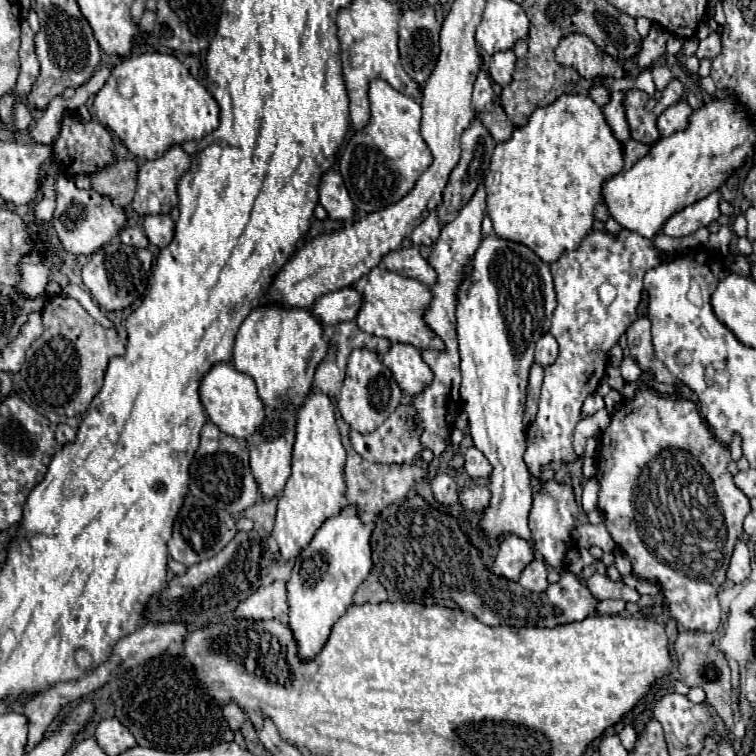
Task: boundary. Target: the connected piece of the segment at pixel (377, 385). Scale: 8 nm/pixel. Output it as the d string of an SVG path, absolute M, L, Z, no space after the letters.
M355 349L347 363L347 377L343 381L341 393L337 395L337 407L343 421L357 433L371 433L377 429L401 403L401 389L391 377L391 371L381 363L379 355L367 349Z

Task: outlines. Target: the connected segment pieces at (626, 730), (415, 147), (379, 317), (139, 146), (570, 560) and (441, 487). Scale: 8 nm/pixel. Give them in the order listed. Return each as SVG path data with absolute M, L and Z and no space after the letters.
M631 725L623 727L623 731L619 733L619 739L621 739L623 747L625 747L625 749L631 753L631 751L633 751L633 747L635 747L635 741L637 741L637 735L635 735L633 727L631 727Z
M373 79L369 83L369 105L369 123L343 143L339 155L339 171L361 215L403 199L413 189L419 175L433 163L433 155L419 131L421 107L411 97L391 89L391 85L381 79Z
M375 267L371 269L371 273L361 277L351 287L357 289L359 295L363 297L363 305L355 317L355 323L361 331L377 335L377 337L385 337L391 343L409 343L417 349L421 347L423 349L443 349L443 343L431 333L431 329L427 329L423 321L423 311L427 303L431 301L431 293L427 285L411 281L387 269Z
M141 53L137 57L125 59L115 65L105 85L97 91L93 103L99 123L107 125L113 135L139 159L157 159L171 145L181 145L183 141L199 141L215 125L219 125L219 105L215 97L189 73L189 69L169 53Z
M571 549L571 551L567 553L565 561L567 561L567 569L579 575L583 567L587 567L587 565L593 563L593 557L589 555L587 549Z
M439 473L433 477L431 481L431 491L435 501L439 501L445 507L453 507L457 505L457 483L451 475L447 473Z

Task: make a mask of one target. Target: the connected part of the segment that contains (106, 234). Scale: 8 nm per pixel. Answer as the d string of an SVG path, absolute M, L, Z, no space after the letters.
M63 173L57 179L57 207L53 213L53 229L61 247L75 255L91 255L95 249L109 243L125 223L127 215L123 209L113 207L107 197L97 195L95 191L81 191L75 187L75 181L67 181Z

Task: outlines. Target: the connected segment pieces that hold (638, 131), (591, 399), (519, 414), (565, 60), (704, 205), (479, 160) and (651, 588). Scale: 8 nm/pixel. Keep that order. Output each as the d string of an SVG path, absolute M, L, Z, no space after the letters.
M671 79L669 85L663 89L663 97L659 101L651 101L645 91L631 89L625 91L625 115L631 131L631 139L653 145L661 135L657 131L657 117L673 103L677 103L683 95L683 85L677 79Z
M591 393L587 399L585 399L585 403L583 403L583 417L593 417L599 409L603 409L605 407L605 403L603 403L603 397L599 395L599 393Z
M495 235L485 237L473 257L473 273L461 283L457 299L463 409L469 417L475 447L493 467L487 479L491 499L481 511L479 529L489 539L503 539L505 535L529 539L527 519L533 507L533 487L523 461L527 449L523 411L535 343L547 333L555 311L549 265L525 245L503 241Z
M579 33L565 35L559 41L555 49L555 59L565 67L573 67L585 79L595 79L601 75L611 75L615 78L626 76L615 57L603 53L589 37Z
M715 191L705 199L681 209L663 225L663 233L669 237L683 237L695 233L701 227L707 227L711 221L719 217L719 201L721 193Z
M475 115L475 119L471 121L471 125L463 131L461 135L461 159L457 163L457 167L451 171L451 177L447 181L447 187L443 191L443 203L441 207L437 209L439 211L439 219L441 219L441 225L449 223L455 219L457 211L473 197L477 185L483 181L487 169L489 169L489 161L491 161L491 155L493 155L493 149L495 149L495 139L491 137L491 133L483 127L481 123L481 117Z
M625 575L621 577L621 581L629 587L633 587L639 595L659 595L661 593L661 587L657 583L651 583L651 581L645 581L645 579L639 579L635 575Z

